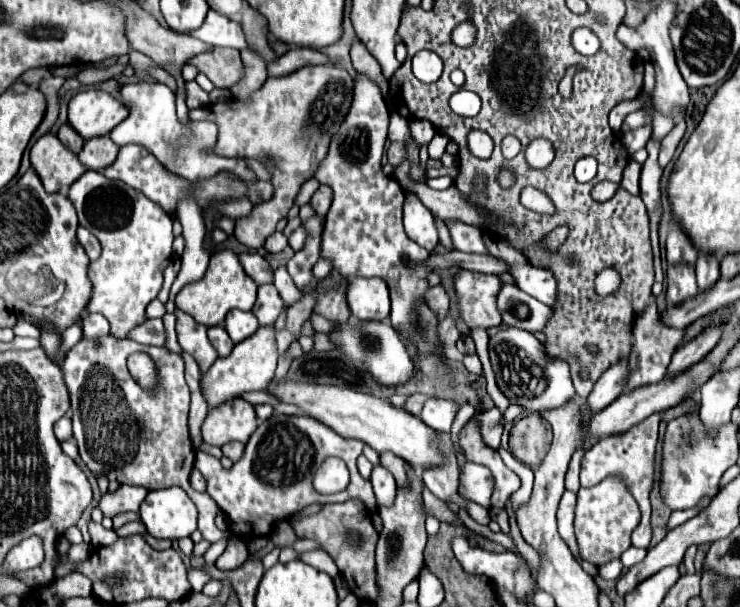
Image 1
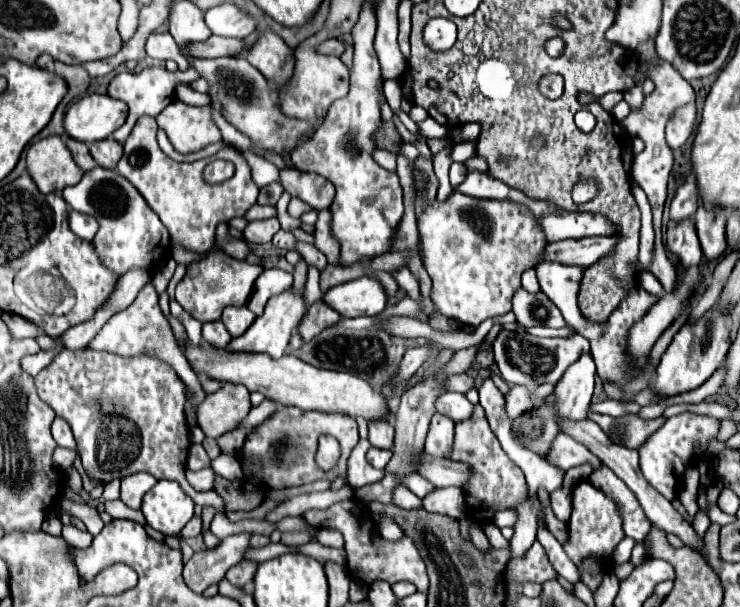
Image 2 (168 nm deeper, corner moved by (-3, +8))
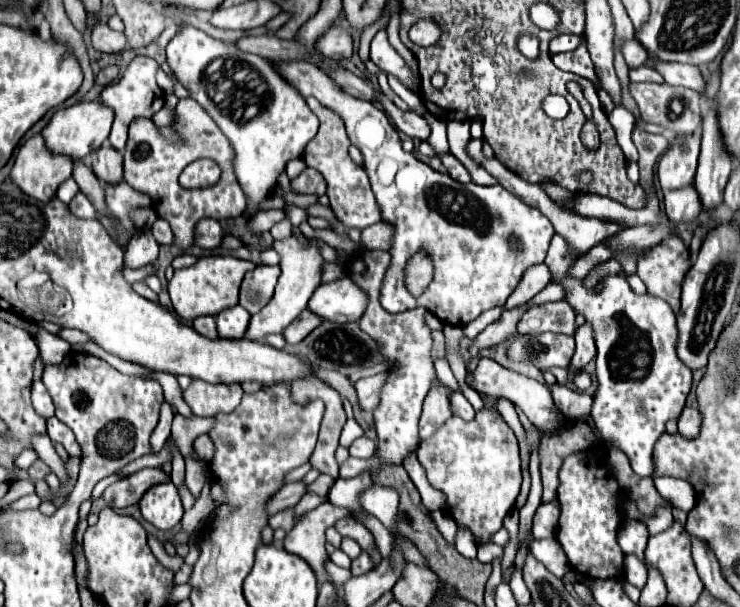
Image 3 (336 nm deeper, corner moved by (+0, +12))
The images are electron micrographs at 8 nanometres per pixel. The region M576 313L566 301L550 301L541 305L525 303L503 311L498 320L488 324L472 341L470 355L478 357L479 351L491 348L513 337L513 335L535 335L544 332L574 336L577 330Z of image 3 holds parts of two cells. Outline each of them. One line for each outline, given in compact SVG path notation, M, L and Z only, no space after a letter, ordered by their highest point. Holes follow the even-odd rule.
M550 301L541 305L532 304L523 314L517 335L535 335L544 332L574 336L577 330L576 313L566 301Z
M531 303L514 306L510 310L503 311L498 320L488 324L472 341L470 355L478 357L479 351L491 348L507 339L517 335L517 326L526 311L532 307Z

